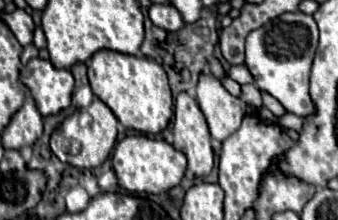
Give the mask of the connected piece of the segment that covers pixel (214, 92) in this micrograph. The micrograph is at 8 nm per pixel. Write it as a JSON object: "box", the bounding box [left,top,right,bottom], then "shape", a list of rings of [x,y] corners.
{"box":[196,72,246,140],"shape":[[[202,72],[196,88],[196,100],[204,112],[214,140],[226,140],[246,116],[246,104],[232,96],[212,72]]]}

